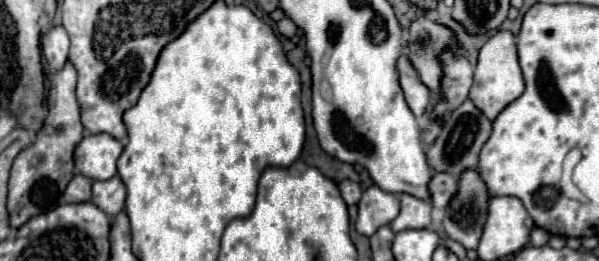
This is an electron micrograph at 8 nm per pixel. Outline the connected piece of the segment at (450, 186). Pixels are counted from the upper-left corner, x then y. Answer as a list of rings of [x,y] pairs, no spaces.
[[[434,173],[430,181],[430,197],[434,207],[446,207],[450,203],[450,197],[458,193],[458,179],[448,173]]]

